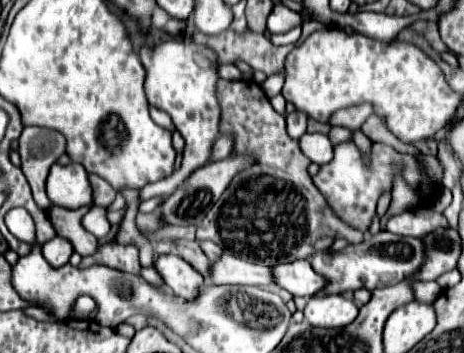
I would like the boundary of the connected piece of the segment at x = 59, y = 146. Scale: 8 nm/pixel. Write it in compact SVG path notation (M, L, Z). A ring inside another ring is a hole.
M24 127L20 135L22 173L26 175L32 197L42 209L50 209L52 201L46 195L46 177L56 159L66 151L66 139L62 133L46 127Z

